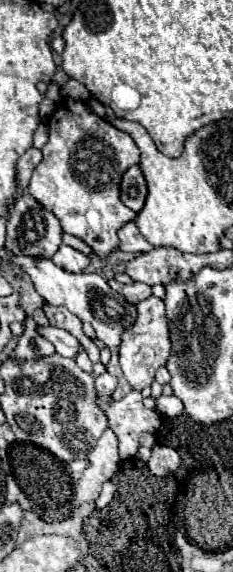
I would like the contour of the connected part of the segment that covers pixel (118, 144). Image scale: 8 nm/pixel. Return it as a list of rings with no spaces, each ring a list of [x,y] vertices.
[[[66,98],[64,104],[52,114],[52,118],[48,122],[48,130],[50,130],[50,138],[42,148],[44,158],[32,174],[28,192],[44,208],[48,208],[50,212],[54,212],[58,216],[64,232],[84,240],[92,248],[92,252],[96,252],[98,256],[106,256],[108,252],[118,248],[118,236],[116,236],[118,228],[136,218],[136,212],[132,212],[130,208],[126,208],[120,202],[120,180],[130,166],[138,164],[138,160],[140,160],[138,146],[134,144],[134,140],[128,134],[120,132],[108,120],[100,118],[82,100]]]

